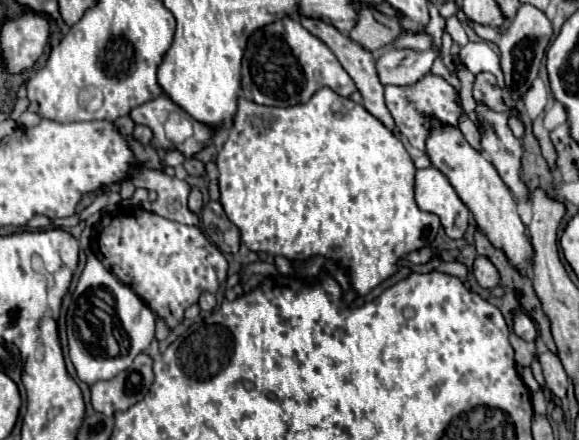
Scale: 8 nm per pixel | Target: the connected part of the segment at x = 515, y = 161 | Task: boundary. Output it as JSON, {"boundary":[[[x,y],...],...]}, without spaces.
{"boundary":[[[477,101],[475,107],[481,133],[481,149],[485,157],[499,171],[505,185],[521,201],[527,201],[527,187],[521,181],[521,143],[507,125],[507,113],[497,113],[485,103]]]}

